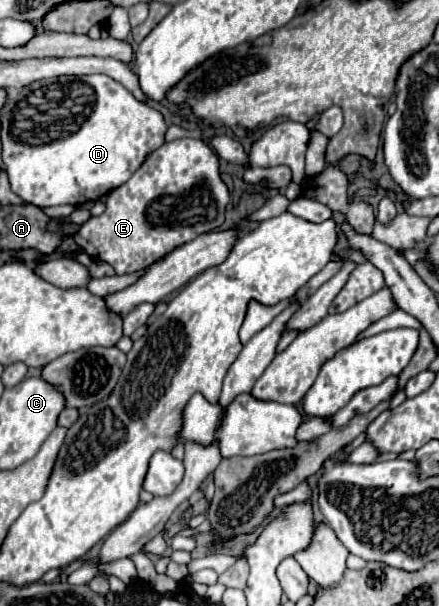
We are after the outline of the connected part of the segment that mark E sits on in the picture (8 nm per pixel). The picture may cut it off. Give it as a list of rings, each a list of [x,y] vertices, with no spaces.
[[[175,139],[155,149],[125,185],[113,189],[105,213],[83,223],[73,239],[91,259],[109,263],[117,275],[133,273],[197,235],[219,229],[227,203],[229,191],[219,177],[213,149],[201,139]]]

